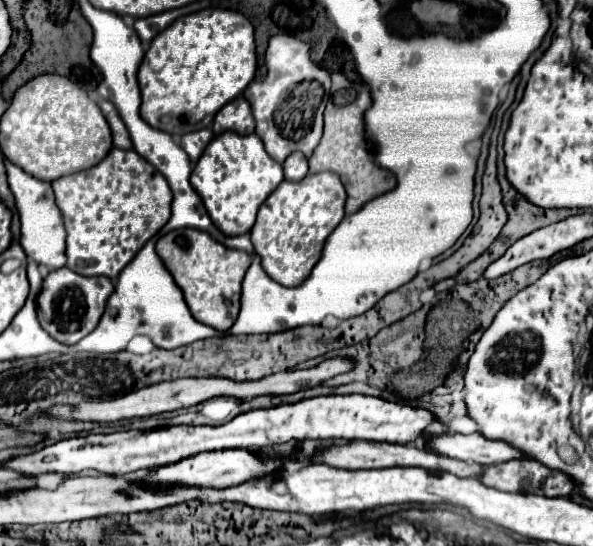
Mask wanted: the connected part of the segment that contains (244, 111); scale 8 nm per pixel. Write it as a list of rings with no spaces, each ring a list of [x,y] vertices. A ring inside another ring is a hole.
[[[238,97],[224,105],[214,117],[214,135],[222,135],[226,131],[234,131],[238,135],[254,133],[254,117],[250,105],[244,97]]]

